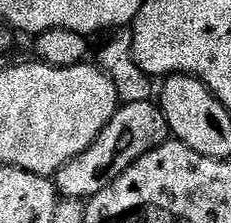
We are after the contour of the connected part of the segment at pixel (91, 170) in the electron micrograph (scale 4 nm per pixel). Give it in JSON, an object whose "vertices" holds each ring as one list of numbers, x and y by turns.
{"vertices":[[156,102,118,106,116,113,107,121,103,133,79,157,67,161,57,170,55,186,64,198,88,201,93,199,107,185,111,185,132,163,139,161,148,151,153,151,170,138,169,126,165,114]]}

